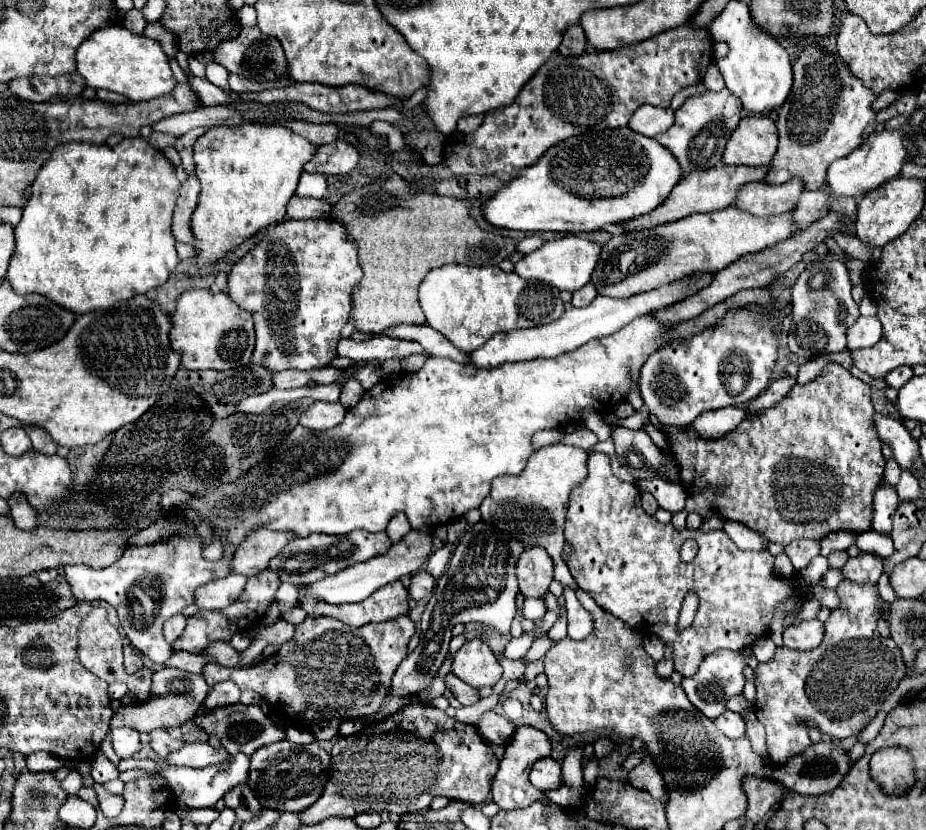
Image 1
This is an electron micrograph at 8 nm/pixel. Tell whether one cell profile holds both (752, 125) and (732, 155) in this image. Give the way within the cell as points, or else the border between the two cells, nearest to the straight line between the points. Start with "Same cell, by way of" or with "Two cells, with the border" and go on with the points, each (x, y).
Same cell, by way of (737, 139)

